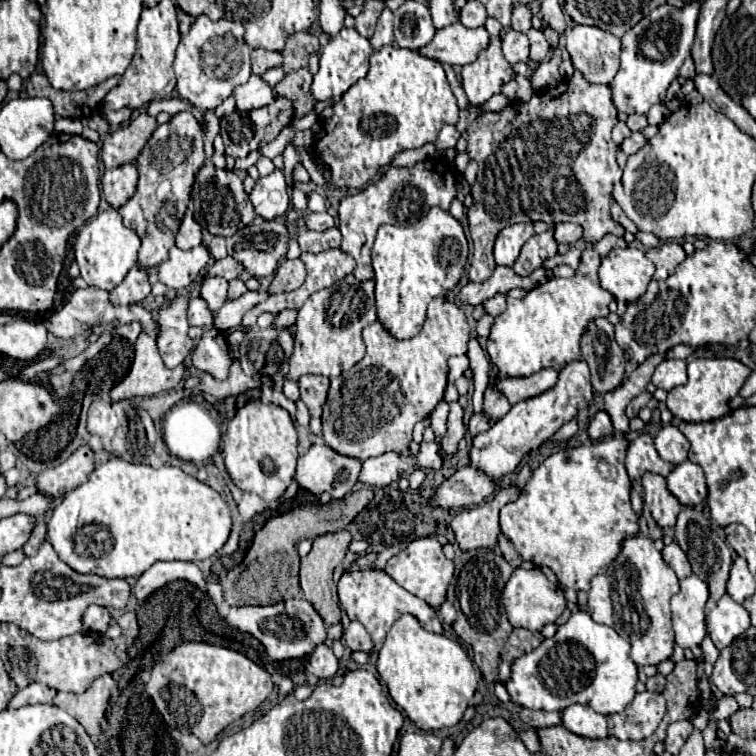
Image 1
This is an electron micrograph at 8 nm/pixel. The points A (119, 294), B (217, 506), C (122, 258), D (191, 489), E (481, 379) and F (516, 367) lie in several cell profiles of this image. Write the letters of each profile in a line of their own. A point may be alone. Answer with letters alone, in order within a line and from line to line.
A
B D
C
E
F

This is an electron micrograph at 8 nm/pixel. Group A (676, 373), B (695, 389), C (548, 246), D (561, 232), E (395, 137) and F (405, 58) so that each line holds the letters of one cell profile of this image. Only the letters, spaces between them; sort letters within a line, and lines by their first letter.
A
B
C
D
E F

